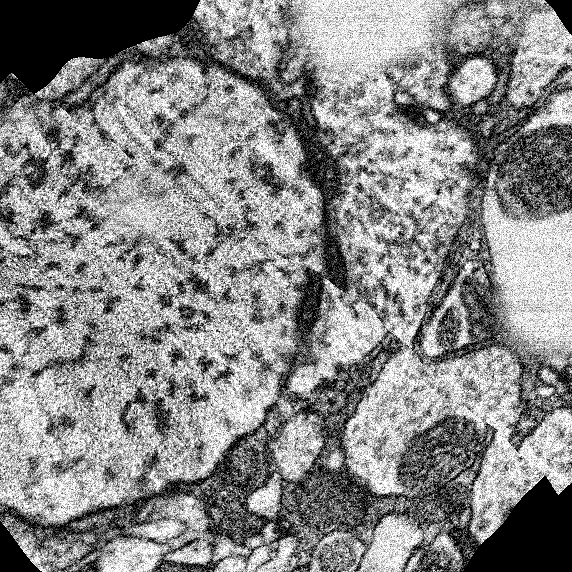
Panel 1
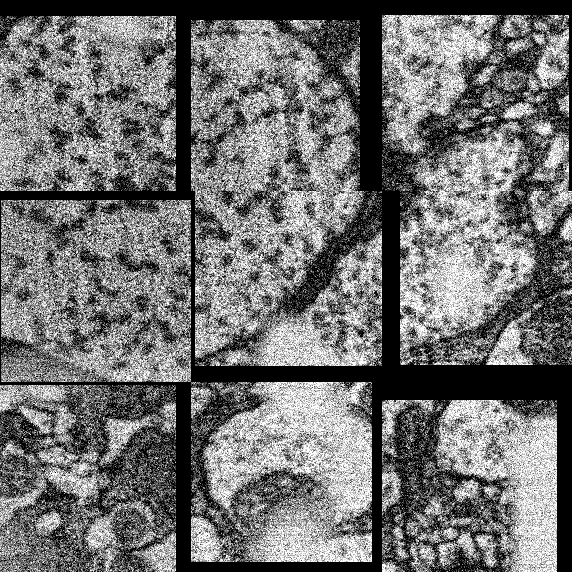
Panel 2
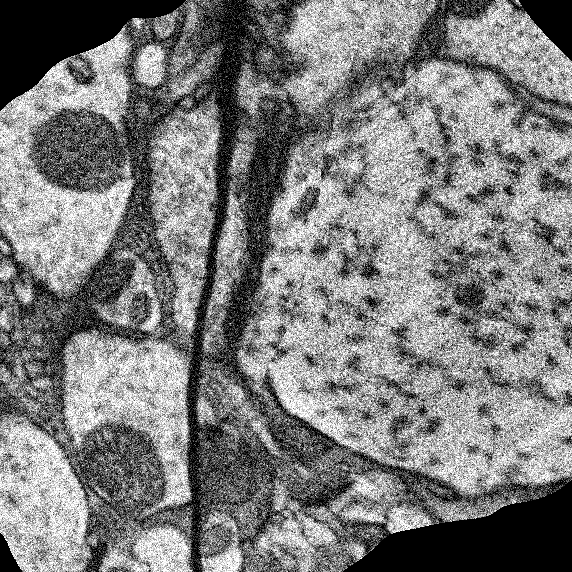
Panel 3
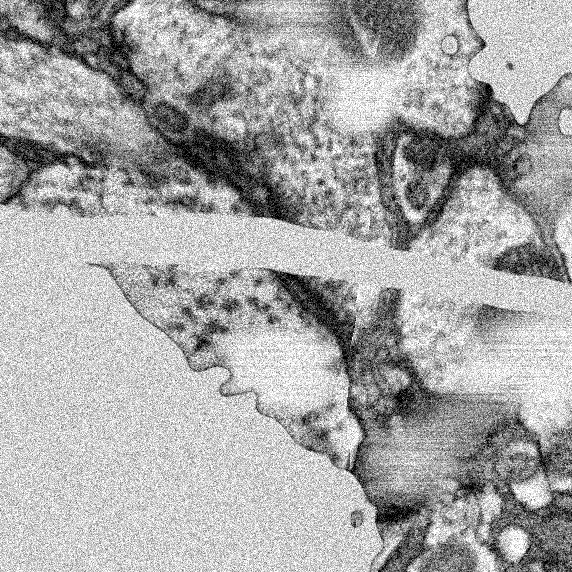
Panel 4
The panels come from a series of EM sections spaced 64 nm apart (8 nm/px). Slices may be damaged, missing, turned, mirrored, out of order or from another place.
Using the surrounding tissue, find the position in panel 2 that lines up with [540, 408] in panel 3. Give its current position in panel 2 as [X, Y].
[8, 218]

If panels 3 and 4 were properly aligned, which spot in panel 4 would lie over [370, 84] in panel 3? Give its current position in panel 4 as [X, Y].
[111, 152]

